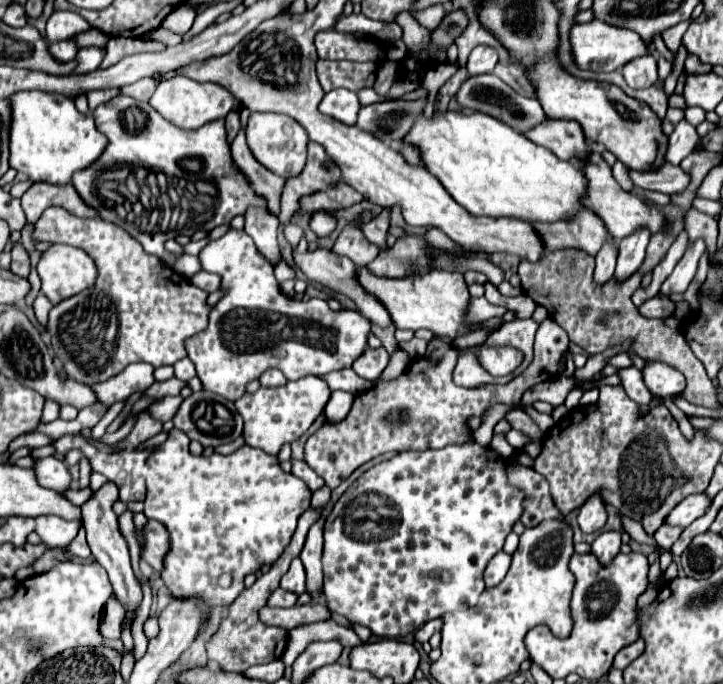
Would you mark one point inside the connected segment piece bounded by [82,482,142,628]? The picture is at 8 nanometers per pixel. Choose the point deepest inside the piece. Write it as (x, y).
(108, 546)

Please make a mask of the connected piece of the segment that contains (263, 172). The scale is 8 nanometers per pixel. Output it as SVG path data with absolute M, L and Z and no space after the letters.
M240 130L232 142L232 158L234 158L236 166L240 166L244 176L250 180L250 184L254 184L254 192L258 192L260 196L266 196L266 210L270 214L278 216L284 180L280 180L276 174L272 174L270 170L260 166L254 160L252 152L248 152L248 146L244 140L246 140L244 130Z

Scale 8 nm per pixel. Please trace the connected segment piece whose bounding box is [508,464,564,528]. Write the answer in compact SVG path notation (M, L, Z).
M510 464L508 466L508 478L510 484L518 486L524 490L524 512L522 512L522 522L526 528L538 526L542 520L562 520L562 512L558 512L550 490L548 482L542 474L538 474L532 468L524 468L522 464Z

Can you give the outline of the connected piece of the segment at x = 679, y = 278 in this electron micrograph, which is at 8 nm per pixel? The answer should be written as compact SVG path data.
M704 240L692 242L692 244L688 246L688 250L684 252L682 260L676 264L674 272L664 280L660 292L666 294L666 296L670 296L670 294L674 294L674 292L686 292L688 284L692 282L692 278L694 278L694 274L696 274L696 270L698 270L698 260L700 260L700 256L704 254L704 250L706 250Z

